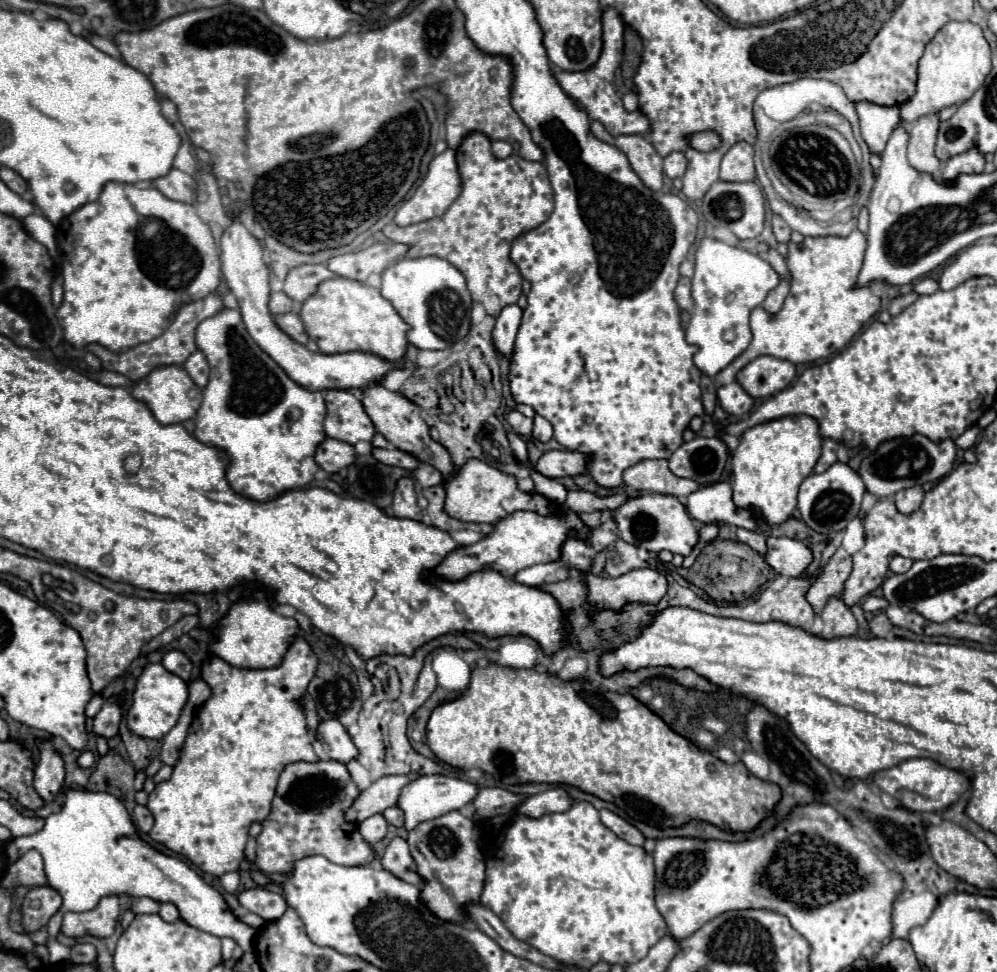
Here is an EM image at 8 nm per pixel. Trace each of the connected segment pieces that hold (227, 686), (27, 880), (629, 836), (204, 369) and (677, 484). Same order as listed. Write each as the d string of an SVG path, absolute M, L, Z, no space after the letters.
M296 638L296 644L288 648L282 664L276 668L240 670L232 668L216 656L212 656L210 662L202 666L202 680L212 688L212 696L192 722L170 780L156 784L156 788L148 794L146 806L156 820L154 828L150 830L152 840L164 844L176 854L186 856L194 866L212 876L238 870L240 862L244 860L248 828L252 822L262 822L270 814L282 768L300 760L318 760L310 742L304 712L298 704L298 698L306 694L308 680L312 680L316 674L316 666L316 654L304 638Z
M28 850L18 862L10 864L6 874L2 876L2 886L12 888L12 886L44 886L44 864L42 856L36 850Z
M600 810L600 818L602 818L602 824L606 826L606 828L610 828L612 832L616 832L616 836L620 836L622 840L628 840L630 844L634 844L634 846L642 846L644 844L644 836L642 836L642 832L636 828L636 826L632 826L632 824L628 824L624 818L620 818L618 814L614 814L614 812L610 812L610 810Z
M196 350L190 354L190 358L184 362L184 370L190 374L190 378L200 386L204 388L206 382L208 382L208 374L210 374L210 366L206 362L206 356Z
M642 460L624 472L624 484L632 490L688 496L698 490L698 484L688 478L678 478L670 472L666 460Z

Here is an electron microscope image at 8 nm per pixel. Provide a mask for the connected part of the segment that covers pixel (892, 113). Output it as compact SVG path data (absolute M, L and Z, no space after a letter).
M856 102L856 112L858 112L862 138L866 140L870 152L882 154L884 144L892 134L892 128L896 128L900 120L899 107Z

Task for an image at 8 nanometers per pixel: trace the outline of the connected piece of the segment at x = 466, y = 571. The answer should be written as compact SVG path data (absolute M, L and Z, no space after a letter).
M562 506L562 512L564 512L562 516L540 516L536 512L512 512L506 518L498 520L494 524L494 530L484 538L480 538L476 544L458 546L456 550L452 550L436 568L430 570L430 574L456 582L480 570L494 570L506 578L512 578L522 568L556 562L560 558L560 544L570 534L576 534L584 540L584 536L588 536L590 532L582 524L582 520L566 506Z

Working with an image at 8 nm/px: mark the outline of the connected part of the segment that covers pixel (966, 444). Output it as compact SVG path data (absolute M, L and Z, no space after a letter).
M970 426L970 428L968 428L964 434L960 434L954 442L956 442L960 448L968 450L968 448L972 448L972 446L974 446L978 432L980 432L980 428L978 428L978 426Z

